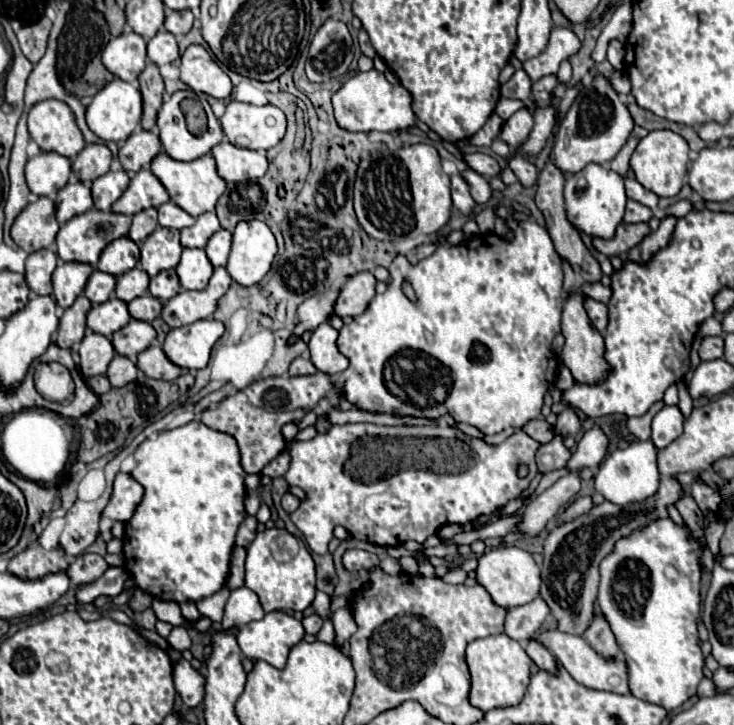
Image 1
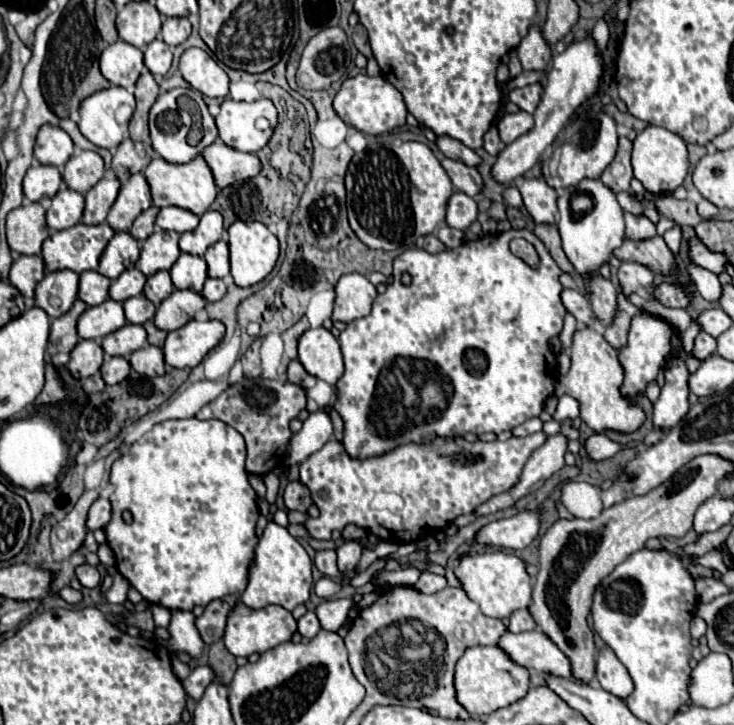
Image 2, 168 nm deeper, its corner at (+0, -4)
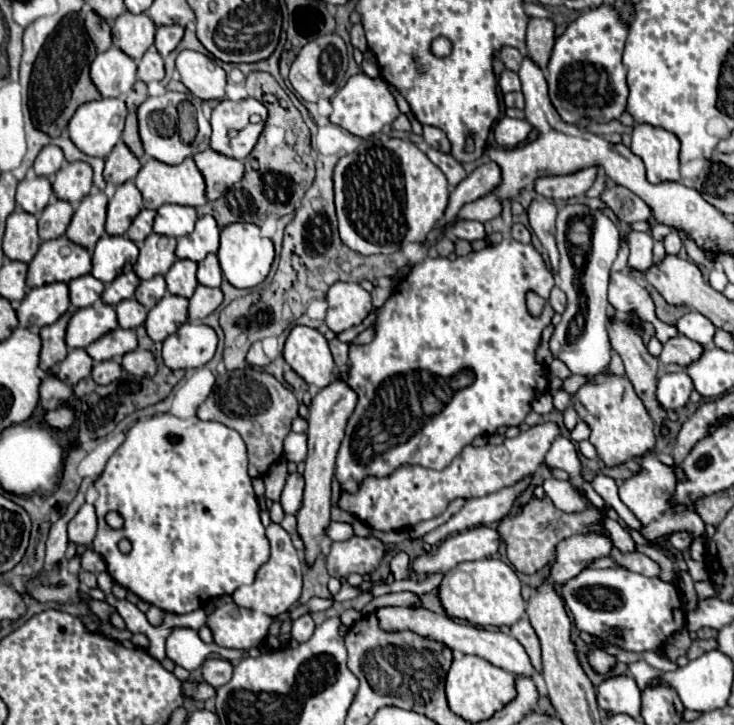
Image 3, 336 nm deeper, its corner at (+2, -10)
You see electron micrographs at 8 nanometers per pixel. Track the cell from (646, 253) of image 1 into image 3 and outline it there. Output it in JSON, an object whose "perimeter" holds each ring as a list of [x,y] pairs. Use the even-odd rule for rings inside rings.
{"perimeter":[[[613,272],[609,282],[609,302],[621,314],[635,314],[653,324],[655,304],[647,288],[637,282],[629,272]]]}

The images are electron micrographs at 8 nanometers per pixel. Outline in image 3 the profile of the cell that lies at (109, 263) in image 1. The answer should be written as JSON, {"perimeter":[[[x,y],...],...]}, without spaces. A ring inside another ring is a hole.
{"perimeter":[[[103,234],[93,250],[91,274],[101,282],[113,282],[123,270],[137,262],[137,246],[125,236]]]}

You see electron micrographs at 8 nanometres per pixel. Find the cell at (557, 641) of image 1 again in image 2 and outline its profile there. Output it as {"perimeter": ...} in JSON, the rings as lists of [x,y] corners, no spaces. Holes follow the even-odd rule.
{"perimeter":[[[539,628],[521,634],[513,634],[507,630],[499,638],[497,646],[515,664],[527,670],[571,678],[571,662],[567,660],[567,656],[563,656],[563,652],[559,652],[559,648],[555,648],[555,644],[551,644],[551,640],[547,640],[547,636],[543,636],[543,632],[539,632]]]}

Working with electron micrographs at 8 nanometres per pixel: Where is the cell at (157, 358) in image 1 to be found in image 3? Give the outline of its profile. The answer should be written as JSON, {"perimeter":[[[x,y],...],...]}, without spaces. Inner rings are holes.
{"perimeter":[[[133,350],[123,356],[121,366],[133,376],[155,376],[157,364],[149,350]]]}

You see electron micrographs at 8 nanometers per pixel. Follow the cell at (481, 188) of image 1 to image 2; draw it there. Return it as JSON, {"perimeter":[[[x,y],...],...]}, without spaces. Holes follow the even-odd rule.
{"perimeter":[[[451,158],[441,160],[441,166],[445,168],[445,172],[449,174],[453,186],[455,186],[459,192],[465,192],[467,196],[475,196],[477,192],[481,192],[483,182],[481,182],[481,176],[479,176],[477,168],[465,166],[463,162],[451,160]]]}

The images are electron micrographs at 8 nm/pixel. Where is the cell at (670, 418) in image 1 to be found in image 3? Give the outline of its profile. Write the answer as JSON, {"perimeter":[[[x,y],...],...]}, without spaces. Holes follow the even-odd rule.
{"perimeter":[[[673,372],[673,374],[663,374],[657,382],[657,402],[665,410],[675,410],[679,412],[693,390],[693,380],[689,378],[687,372]]]}

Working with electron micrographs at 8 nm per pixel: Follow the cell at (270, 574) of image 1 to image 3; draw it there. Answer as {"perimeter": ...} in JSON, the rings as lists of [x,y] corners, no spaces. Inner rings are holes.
{"perimeter":[[[269,524],[267,526],[267,540],[271,544],[271,556],[265,566],[259,568],[257,578],[251,586],[237,588],[233,594],[233,600],[237,606],[251,608],[251,610],[263,610],[269,616],[281,616],[287,612],[301,596],[303,590],[303,562],[291,542],[291,536],[279,526],[279,524]]]}

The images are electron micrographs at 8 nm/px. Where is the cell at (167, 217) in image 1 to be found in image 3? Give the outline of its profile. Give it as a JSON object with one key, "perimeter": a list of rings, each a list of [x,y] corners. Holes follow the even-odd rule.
{"perimeter":[[[165,204],[157,210],[153,232],[163,236],[181,238],[193,232],[197,222],[197,212],[191,206],[179,206],[179,204]]]}

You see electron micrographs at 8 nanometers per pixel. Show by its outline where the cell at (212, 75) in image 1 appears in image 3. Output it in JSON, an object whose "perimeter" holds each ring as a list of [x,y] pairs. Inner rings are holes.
{"perimeter":[[[183,50],[177,56],[177,72],[193,96],[201,100],[225,98],[225,72],[213,58],[195,50]]]}

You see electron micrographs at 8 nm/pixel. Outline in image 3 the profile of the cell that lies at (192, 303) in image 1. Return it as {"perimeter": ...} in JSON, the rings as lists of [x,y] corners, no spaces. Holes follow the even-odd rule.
{"perimeter":[[[165,294],[147,314],[145,328],[149,338],[155,342],[163,342],[167,336],[171,336],[181,324],[187,322],[187,308],[187,298]]]}

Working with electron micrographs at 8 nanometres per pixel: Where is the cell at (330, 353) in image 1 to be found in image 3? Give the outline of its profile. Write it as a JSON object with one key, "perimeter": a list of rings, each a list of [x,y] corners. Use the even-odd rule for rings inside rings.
{"perimeter":[[[295,326],[285,342],[287,364],[307,382],[319,388],[333,382],[333,356],[329,352],[327,340],[319,330],[307,326]]]}

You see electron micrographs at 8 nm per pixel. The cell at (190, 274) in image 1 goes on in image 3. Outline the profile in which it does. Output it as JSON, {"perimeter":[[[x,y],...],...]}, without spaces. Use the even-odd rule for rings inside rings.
{"perimeter":[[[177,260],[171,270],[165,274],[165,280],[167,280],[167,290],[171,294],[177,294],[177,296],[185,296],[185,298],[191,298],[193,296],[193,290],[197,288],[197,264],[195,262],[189,262],[189,260]]]}

